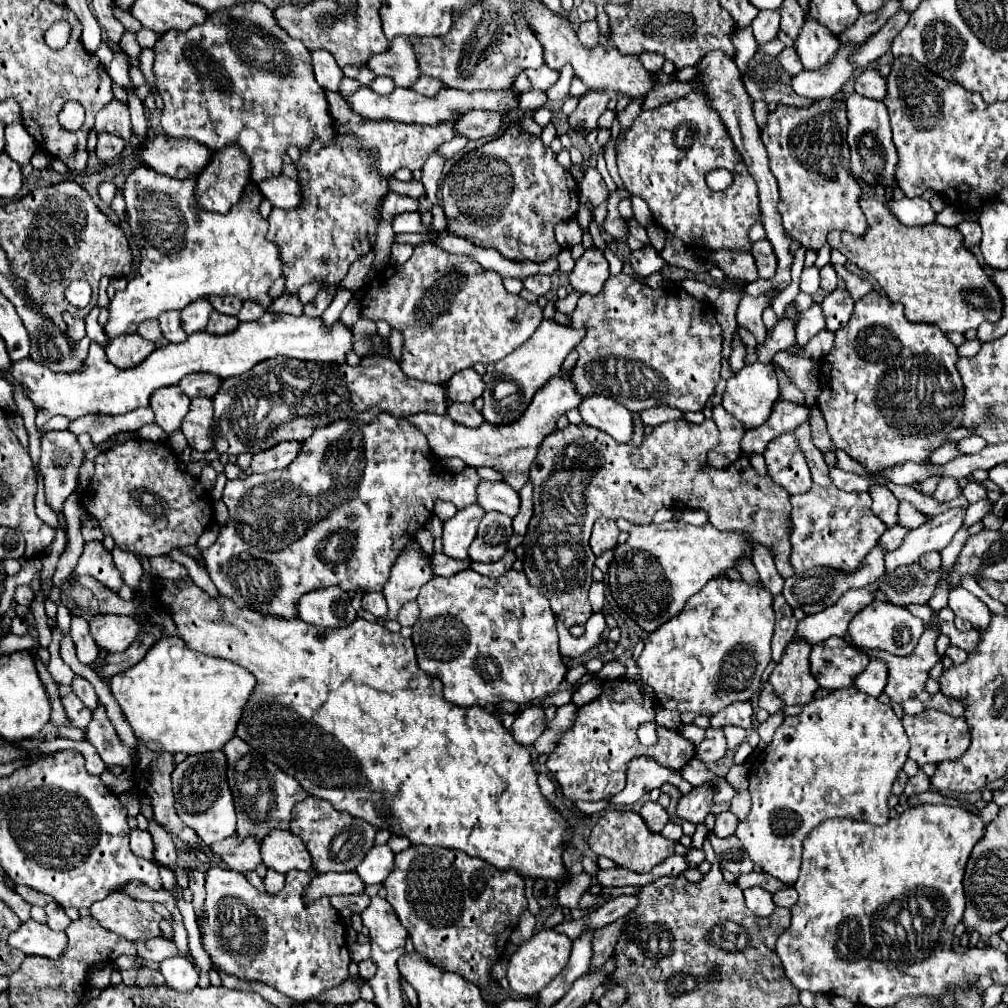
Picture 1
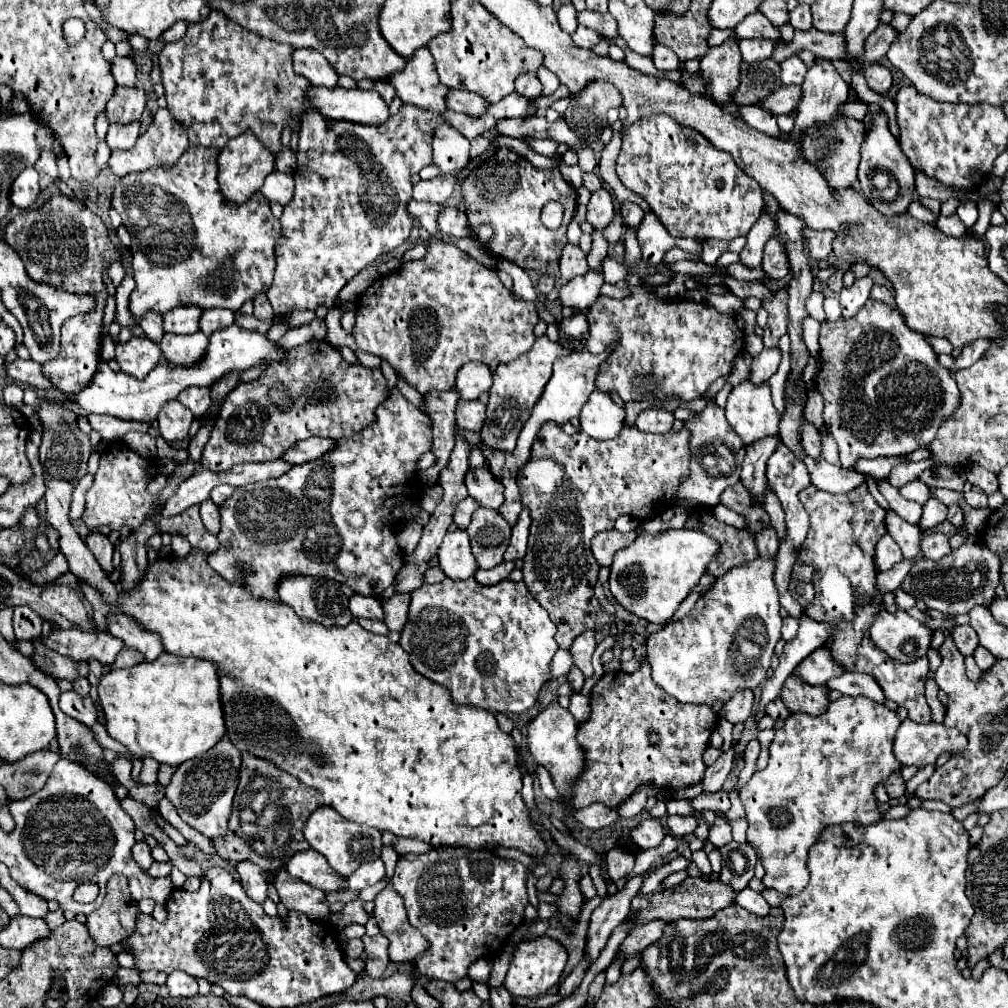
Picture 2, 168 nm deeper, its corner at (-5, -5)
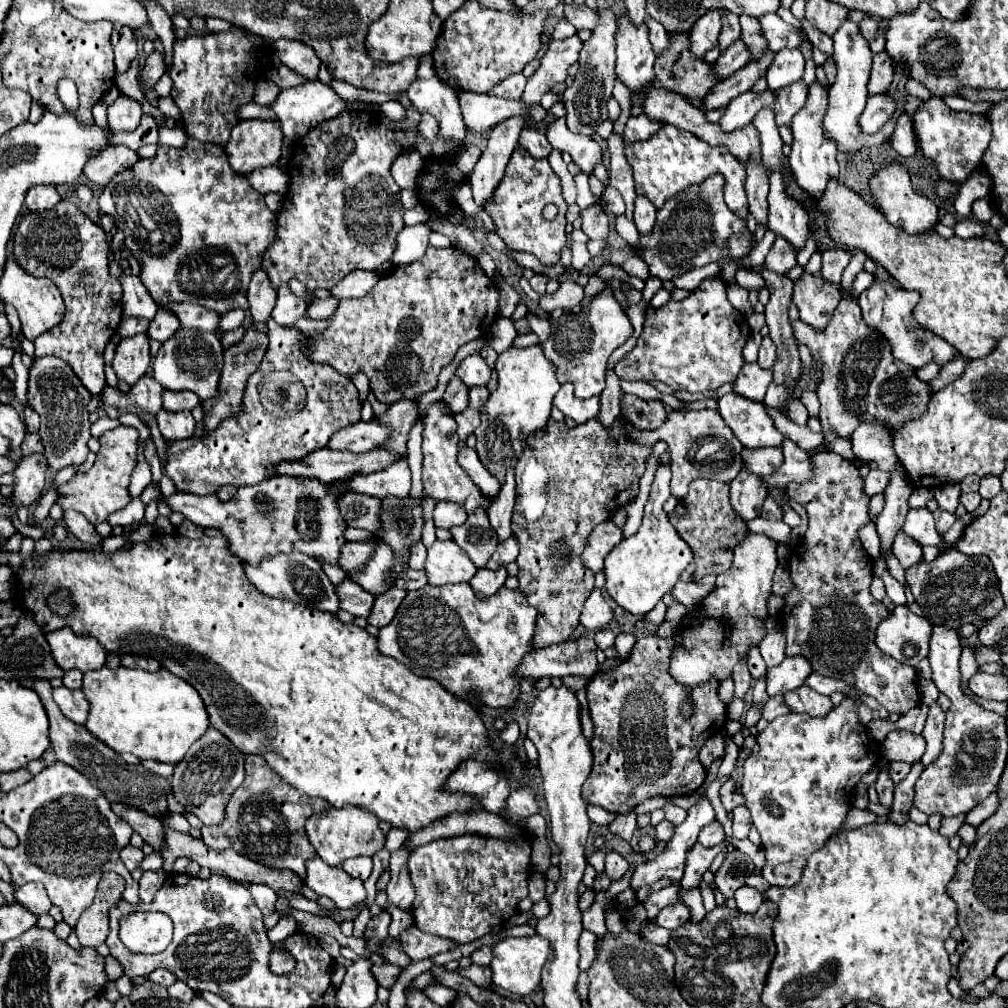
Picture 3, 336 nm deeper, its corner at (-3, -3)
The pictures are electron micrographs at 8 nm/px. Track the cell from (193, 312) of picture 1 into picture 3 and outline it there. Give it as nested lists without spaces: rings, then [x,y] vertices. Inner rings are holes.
[[[158,309],[156,317],[150,321],[148,327],[148,335],[160,343],[164,343],[168,337],[172,337],[172,333],[176,333],[180,329],[180,321],[176,319],[176,315],[168,309]]]

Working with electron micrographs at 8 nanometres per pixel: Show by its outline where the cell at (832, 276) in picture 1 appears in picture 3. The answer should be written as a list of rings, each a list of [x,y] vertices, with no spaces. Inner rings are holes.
[[[830,249],[822,253],[822,277],[834,285],[840,283],[840,277],[850,261],[850,253],[846,249]]]

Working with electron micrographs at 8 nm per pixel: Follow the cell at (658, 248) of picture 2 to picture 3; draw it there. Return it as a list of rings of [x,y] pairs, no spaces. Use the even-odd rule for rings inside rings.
[[[636,197],[636,207],[634,207],[634,223],[638,227],[638,233],[642,237],[650,237],[656,221],[656,209],[650,205],[646,197]]]

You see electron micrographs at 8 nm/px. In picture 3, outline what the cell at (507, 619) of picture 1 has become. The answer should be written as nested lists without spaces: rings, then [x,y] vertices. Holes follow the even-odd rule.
[[[452,583],[452,585],[426,585],[418,591],[408,591],[396,617],[390,625],[380,629],[378,649],[394,657],[398,663],[406,665],[412,673],[420,677],[436,679],[444,689],[456,697],[474,695],[482,705],[492,709],[512,707],[520,697],[518,667],[522,659],[534,651],[532,639],[536,633],[538,611],[528,605],[528,599],[522,591],[512,591],[502,587],[496,595],[488,599],[478,599],[470,583]]]

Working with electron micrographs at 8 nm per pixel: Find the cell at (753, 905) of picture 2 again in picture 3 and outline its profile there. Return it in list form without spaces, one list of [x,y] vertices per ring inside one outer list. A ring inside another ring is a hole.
[[[748,885],[740,887],[740,889],[736,891],[734,899],[736,899],[738,909],[744,911],[744,913],[754,913],[754,911],[758,911],[758,907],[760,907],[762,901],[764,901],[764,897],[762,897],[756,889],[752,889],[752,887],[748,887]]]

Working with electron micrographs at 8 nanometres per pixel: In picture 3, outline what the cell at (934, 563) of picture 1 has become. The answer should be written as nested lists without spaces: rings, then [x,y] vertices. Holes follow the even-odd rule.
[[[936,509],[936,511],[934,511],[934,519],[936,519],[936,529],[938,529],[938,533],[946,533],[946,531],[954,525],[956,515],[952,515],[952,513],[944,511],[944,509]]]

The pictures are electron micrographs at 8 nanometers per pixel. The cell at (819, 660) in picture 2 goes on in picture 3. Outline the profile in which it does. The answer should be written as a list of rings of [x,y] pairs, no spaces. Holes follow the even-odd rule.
[[[802,655],[798,657],[786,657],[778,667],[768,669],[766,673],[766,691],[768,695],[778,695],[778,693],[786,693],[792,691],[800,685],[804,685],[804,681],[812,675],[812,665],[810,661],[804,661]]]

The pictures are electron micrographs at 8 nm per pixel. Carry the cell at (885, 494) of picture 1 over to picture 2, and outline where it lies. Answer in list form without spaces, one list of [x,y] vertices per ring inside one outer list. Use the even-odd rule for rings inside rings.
[[[888,511],[886,515],[886,529],[902,549],[904,559],[914,559],[920,553],[920,527],[912,525],[904,519],[900,519],[894,511]]]

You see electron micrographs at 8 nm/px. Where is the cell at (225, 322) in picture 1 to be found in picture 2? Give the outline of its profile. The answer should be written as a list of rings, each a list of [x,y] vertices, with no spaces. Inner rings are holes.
[[[210,309],[210,311],[202,311],[202,321],[200,321],[200,331],[204,335],[212,335],[218,329],[230,327],[234,323],[234,313],[226,311],[226,309]]]

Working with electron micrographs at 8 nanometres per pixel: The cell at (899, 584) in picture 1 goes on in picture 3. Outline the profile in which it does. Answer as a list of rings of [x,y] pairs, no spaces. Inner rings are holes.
[[[948,549],[930,563],[920,561],[908,567],[906,583],[926,619],[932,625],[944,625],[948,629],[958,629],[964,623],[986,621],[986,617],[996,615],[1004,607],[998,579],[986,555],[966,555],[958,549]]]

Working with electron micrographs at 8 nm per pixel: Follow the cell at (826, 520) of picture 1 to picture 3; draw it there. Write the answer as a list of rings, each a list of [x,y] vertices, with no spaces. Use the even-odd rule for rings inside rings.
[[[816,453],[812,457],[816,461],[816,479],[808,483],[790,483],[788,497],[796,503],[800,503],[808,513],[808,531],[804,535],[804,541],[800,541],[790,555],[790,577],[794,581],[794,593],[788,593],[784,597],[784,607],[780,611],[780,619],[786,629],[788,647],[786,655],[804,655],[816,673],[824,677],[842,679],[866,695],[874,697],[882,707],[888,709],[888,713],[904,715],[910,709],[914,709],[920,703],[918,693],[918,671],[910,665],[898,663],[890,655],[882,653],[876,643],[876,627],[878,623],[888,617],[888,609],[884,603],[876,601],[870,593],[872,583],[872,557],[864,551],[862,541],[858,537],[860,527],[870,523],[868,505],[870,497],[864,493],[864,477],[858,473],[854,465],[850,465],[842,455],[838,453]]]

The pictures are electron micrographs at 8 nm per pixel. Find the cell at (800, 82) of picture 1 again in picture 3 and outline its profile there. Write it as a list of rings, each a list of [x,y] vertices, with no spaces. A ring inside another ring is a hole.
[[[766,89],[762,93],[748,91],[748,93],[730,101],[724,117],[720,119],[720,125],[724,131],[740,129],[740,127],[748,125],[760,109],[774,109],[774,105],[776,105],[776,93],[774,91],[770,91],[770,89]]]

